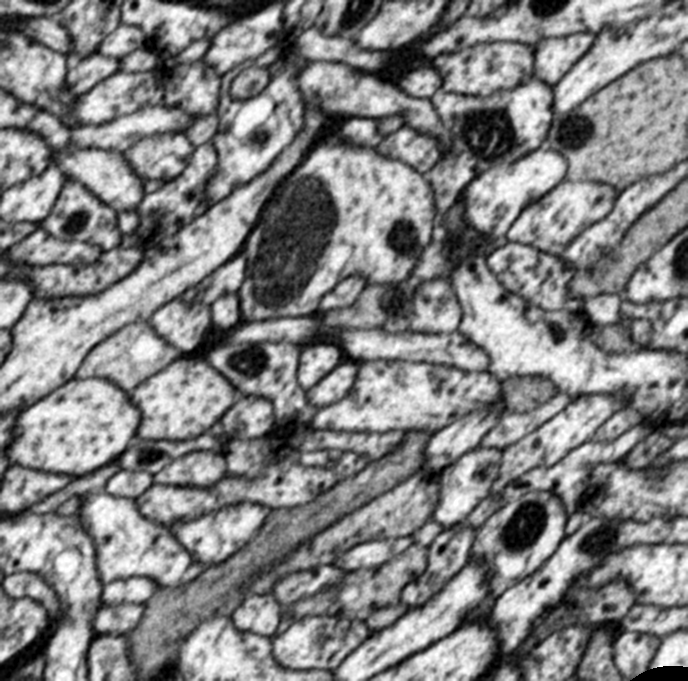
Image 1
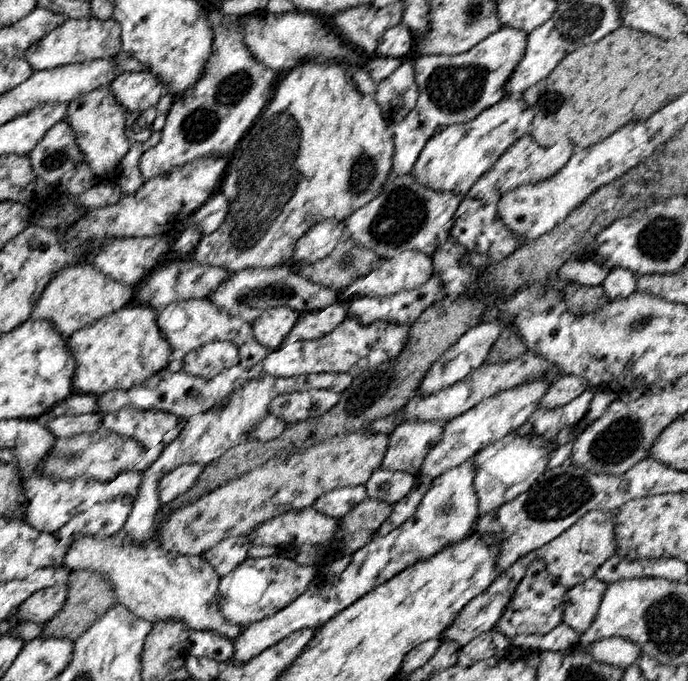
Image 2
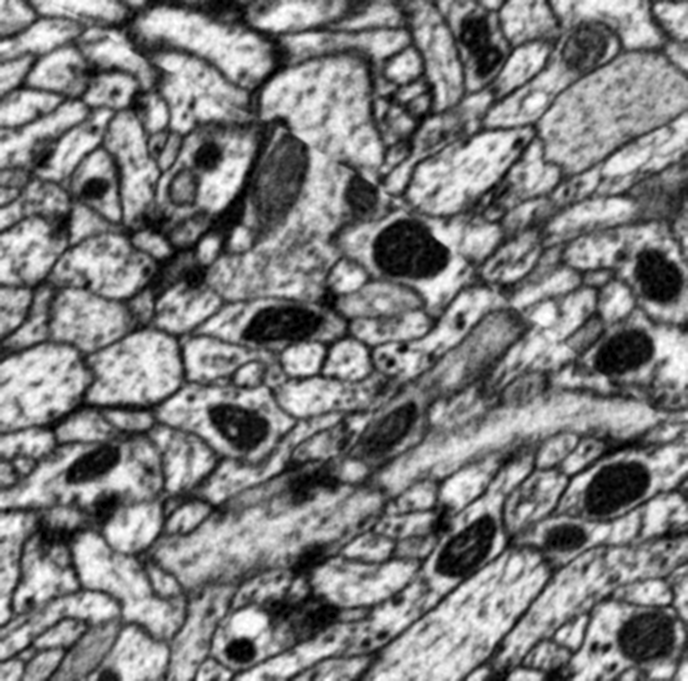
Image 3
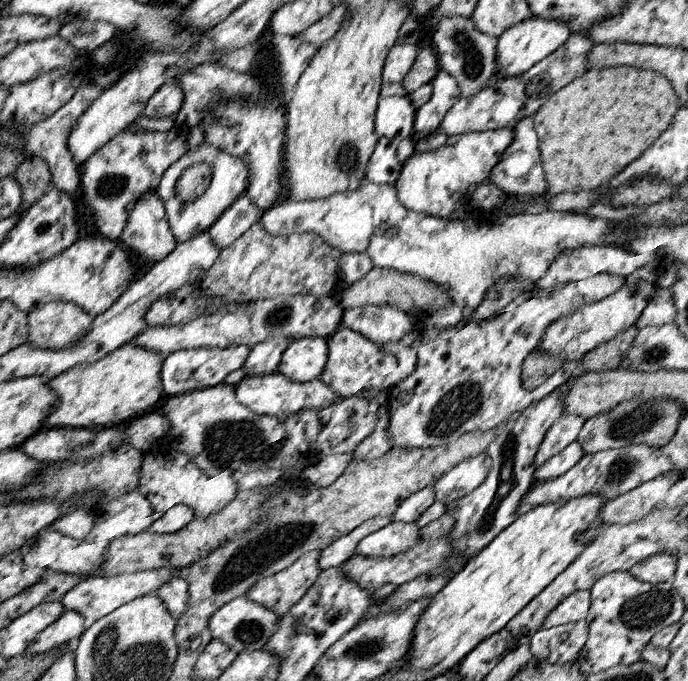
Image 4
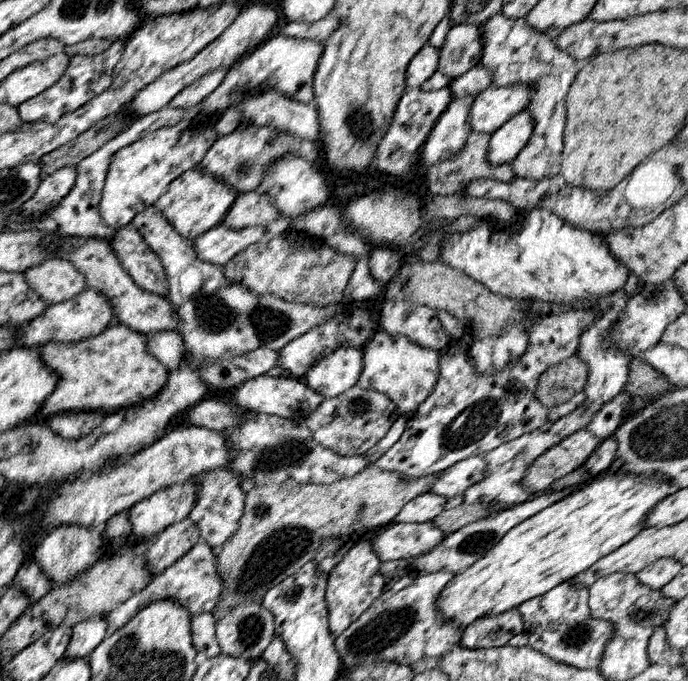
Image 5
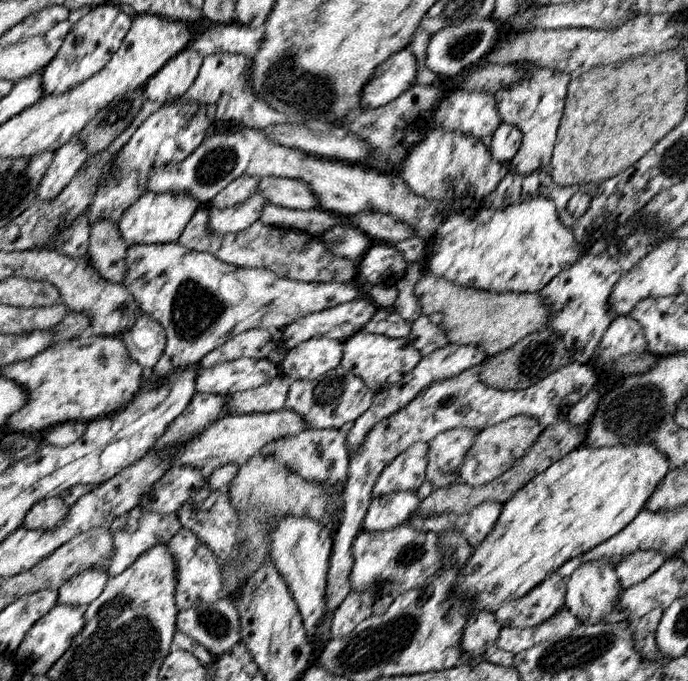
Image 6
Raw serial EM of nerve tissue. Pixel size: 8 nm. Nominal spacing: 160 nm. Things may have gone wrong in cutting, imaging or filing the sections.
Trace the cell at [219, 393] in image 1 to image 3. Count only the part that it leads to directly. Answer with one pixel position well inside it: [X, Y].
[144, 368]

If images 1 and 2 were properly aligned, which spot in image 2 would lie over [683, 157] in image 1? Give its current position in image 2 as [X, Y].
[665, 117]

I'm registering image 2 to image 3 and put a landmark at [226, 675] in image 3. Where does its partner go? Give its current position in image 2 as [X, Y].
[218, 637]

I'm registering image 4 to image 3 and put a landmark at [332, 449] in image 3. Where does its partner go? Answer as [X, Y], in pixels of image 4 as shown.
[336, 443]

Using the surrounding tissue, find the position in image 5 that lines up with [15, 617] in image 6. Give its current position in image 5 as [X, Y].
[35, 653]

